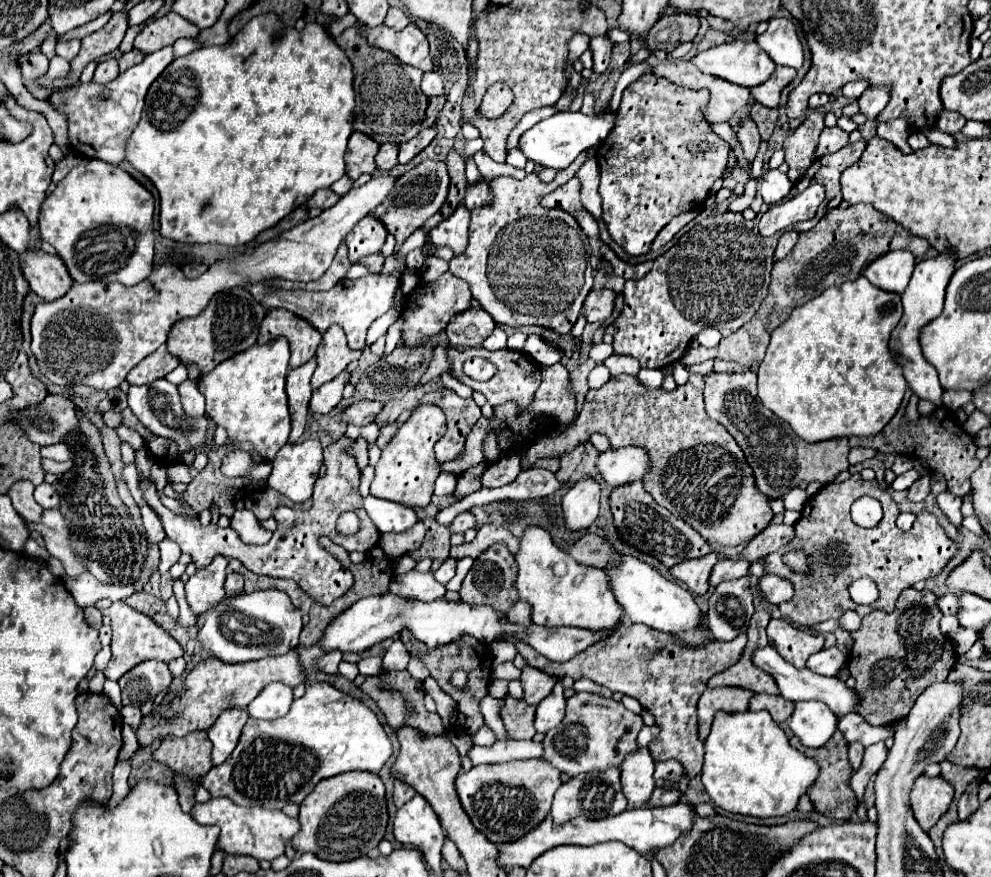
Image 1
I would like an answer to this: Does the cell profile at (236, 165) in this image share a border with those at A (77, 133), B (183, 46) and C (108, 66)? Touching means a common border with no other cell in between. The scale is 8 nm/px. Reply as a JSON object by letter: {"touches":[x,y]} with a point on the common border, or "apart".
{"A":{"touches":[144,105]},"B":{"touches":[187,53]},"C":"apart"}

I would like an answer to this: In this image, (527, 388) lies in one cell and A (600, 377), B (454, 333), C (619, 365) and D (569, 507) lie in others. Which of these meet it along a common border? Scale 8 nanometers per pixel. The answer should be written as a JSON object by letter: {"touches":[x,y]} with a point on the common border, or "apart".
{"A":"apart","B":{"touches":[472,346]},"C":"apart","D":"apart"}

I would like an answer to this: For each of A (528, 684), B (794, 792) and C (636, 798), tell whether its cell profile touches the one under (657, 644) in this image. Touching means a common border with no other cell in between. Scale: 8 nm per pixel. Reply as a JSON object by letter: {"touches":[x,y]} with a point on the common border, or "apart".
{"A":{"touches":[543,671]},"B":{"touches":[703,758]},"C":{"touches":[651,754]}}

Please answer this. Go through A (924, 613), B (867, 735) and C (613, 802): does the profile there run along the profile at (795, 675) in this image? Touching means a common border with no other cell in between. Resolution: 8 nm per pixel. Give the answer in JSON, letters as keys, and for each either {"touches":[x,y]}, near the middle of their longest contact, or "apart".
{"A":{"touches":[860,697]},"B":{"touches":[847,714]},"C":"apart"}

